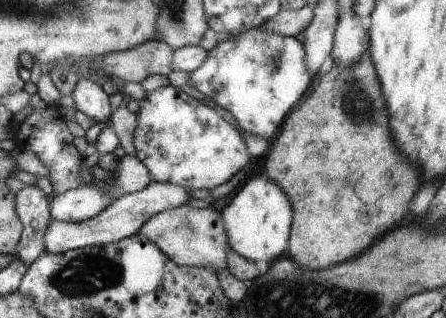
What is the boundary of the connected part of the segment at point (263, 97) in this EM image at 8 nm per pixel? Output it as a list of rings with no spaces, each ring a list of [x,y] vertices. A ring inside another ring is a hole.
[[[259,26],[239,35],[231,35],[226,39],[221,39],[208,52],[205,62],[190,74],[188,84],[199,92],[203,92],[205,96],[213,98],[227,112],[231,112],[242,131],[258,134],[268,139],[279,134],[285,116],[291,114],[293,106],[309,92],[309,86],[311,86],[309,71],[307,53],[303,50],[303,44],[297,38]]]

